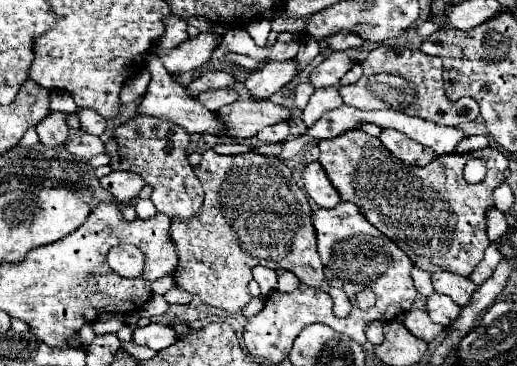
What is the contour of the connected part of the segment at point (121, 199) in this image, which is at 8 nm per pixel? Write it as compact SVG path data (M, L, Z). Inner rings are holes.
M112 171L100 179L100 185L108 189L118 203L128 203L138 197L140 189L146 185L142 177L130 171Z

